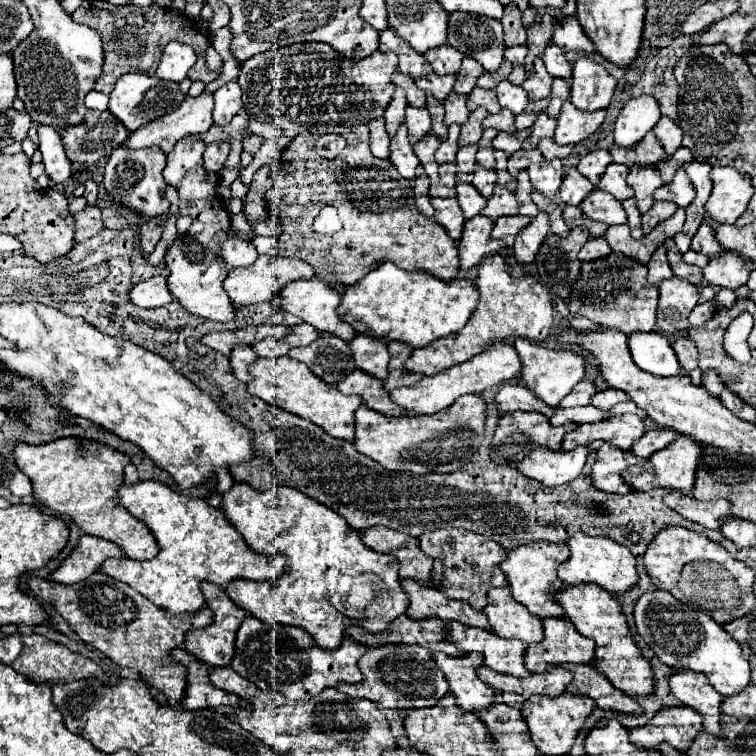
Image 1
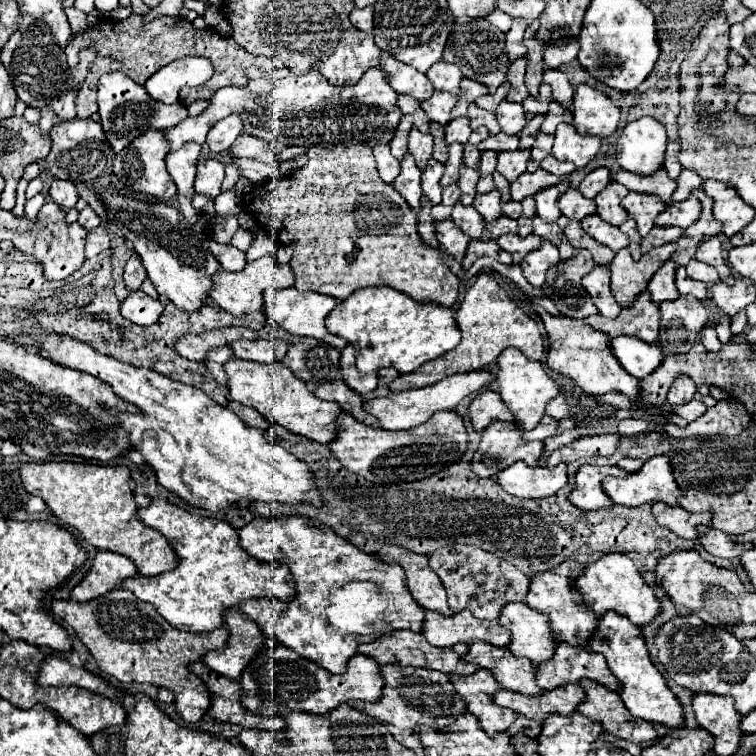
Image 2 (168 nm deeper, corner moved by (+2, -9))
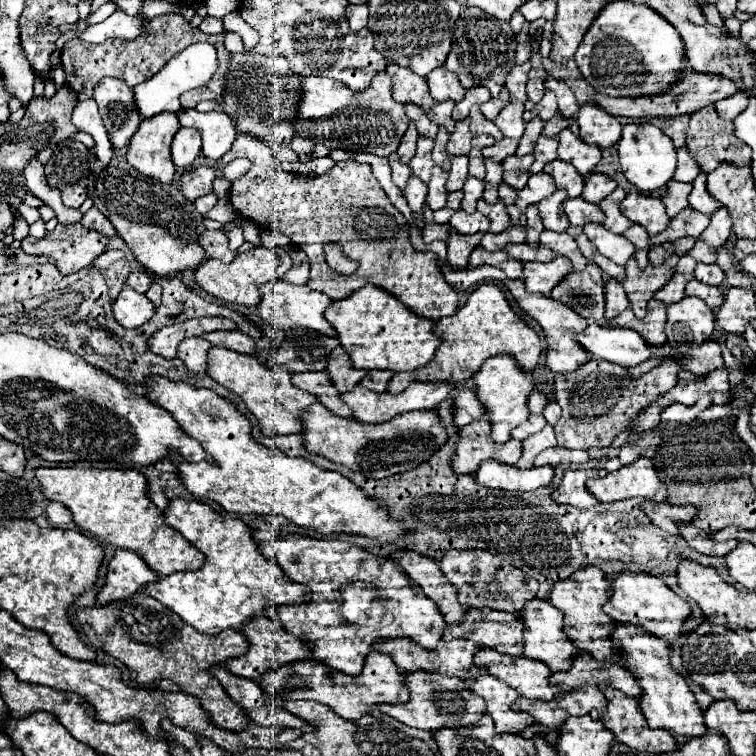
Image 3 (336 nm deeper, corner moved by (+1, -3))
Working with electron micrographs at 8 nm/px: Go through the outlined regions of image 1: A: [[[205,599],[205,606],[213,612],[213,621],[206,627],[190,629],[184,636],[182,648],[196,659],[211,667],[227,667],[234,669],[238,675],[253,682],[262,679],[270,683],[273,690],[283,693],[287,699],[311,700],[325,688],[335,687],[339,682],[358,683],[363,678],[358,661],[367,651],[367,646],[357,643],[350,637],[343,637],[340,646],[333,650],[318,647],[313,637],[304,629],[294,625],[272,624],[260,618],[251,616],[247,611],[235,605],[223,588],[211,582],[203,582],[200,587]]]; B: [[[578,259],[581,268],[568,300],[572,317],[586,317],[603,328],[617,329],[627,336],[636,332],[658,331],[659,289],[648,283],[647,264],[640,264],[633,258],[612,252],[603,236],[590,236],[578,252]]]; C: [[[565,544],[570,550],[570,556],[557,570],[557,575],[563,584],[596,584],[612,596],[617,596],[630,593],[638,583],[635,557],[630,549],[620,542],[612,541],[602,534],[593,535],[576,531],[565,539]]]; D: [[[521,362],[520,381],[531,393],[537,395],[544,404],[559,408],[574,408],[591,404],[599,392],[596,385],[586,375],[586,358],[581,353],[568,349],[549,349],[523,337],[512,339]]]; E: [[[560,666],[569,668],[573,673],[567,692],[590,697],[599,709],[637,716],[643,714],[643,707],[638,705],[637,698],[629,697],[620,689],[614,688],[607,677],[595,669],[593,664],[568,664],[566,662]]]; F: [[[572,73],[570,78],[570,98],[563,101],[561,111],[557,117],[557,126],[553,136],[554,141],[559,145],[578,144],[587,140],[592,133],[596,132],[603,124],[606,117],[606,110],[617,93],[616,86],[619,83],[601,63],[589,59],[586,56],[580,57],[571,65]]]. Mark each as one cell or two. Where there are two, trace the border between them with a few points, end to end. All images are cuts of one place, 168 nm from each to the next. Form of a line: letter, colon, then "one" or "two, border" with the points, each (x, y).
A: two, border (248, 614), (235, 632), (234, 650), (229, 665)
B: two, border (611, 252), (592, 260), (581, 261)
C: one
D: two, border (585, 378), (581, 379), (559, 401), (559, 405)
E: one
F: two, border (570, 98), (569, 100), (581, 110), (595, 111), (598, 108), (604, 110)

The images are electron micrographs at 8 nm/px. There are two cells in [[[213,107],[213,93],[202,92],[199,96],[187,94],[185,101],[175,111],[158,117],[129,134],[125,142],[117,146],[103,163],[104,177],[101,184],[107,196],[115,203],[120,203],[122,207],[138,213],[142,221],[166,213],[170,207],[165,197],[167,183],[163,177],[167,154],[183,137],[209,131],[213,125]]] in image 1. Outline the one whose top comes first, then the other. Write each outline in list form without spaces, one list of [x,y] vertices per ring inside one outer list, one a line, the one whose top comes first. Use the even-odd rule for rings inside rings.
[[[202,92],[199,96],[187,94],[185,101],[183,101],[175,111],[158,117],[156,120],[148,122],[146,125],[140,126],[135,132],[129,134],[121,147],[127,150],[157,147],[161,149],[164,154],[168,154],[174,149],[176,142],[183,139],[183,137],[209,131],[210,126],[213,125],[213,107],[213,93]]]
[[[117,146],[109,158],[105,159],[104,174],[101,184],[105,193],[115,203],[138,213],[142,221],[147,221],[166,213],[170,207],[165,197],[167,183],[163,177],[164,168],[167,165],[167,154],[157,147],[127,150]]]

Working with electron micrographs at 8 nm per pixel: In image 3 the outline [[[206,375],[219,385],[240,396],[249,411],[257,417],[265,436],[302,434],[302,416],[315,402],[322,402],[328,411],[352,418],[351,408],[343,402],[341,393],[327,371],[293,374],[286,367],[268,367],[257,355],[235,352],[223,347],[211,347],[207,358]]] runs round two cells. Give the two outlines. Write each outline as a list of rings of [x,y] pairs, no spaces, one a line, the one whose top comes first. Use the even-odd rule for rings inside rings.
[[[211,347],[207,358],[206,375],[219,385],[240,396],[249,411],[257,417],[265,436],[302,434],[302,416],[307,408],[318,402],[317,396],[293,385],[286,367],[268,367],[257,355],[235,352],[223,347]]]
[[[327,371],[293,374],[292,381],[304,392],[317,396],[318,402],[322,402],[333,414],[342,418],[353,417],[351,408],[343,402],[341,393],[337,391]]]

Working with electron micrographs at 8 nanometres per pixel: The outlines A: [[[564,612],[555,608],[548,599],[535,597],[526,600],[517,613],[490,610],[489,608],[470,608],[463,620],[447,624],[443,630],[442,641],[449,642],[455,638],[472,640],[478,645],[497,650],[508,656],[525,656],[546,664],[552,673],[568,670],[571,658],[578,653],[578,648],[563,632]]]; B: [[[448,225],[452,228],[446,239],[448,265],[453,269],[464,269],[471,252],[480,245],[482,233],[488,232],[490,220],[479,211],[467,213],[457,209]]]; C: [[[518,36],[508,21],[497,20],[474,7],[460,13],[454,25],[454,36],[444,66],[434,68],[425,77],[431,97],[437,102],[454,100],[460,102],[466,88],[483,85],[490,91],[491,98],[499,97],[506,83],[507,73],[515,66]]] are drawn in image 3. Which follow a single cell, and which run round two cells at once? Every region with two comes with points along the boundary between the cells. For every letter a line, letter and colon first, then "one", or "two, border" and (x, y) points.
A: two, border (517, 613), (516, 615), (523, 626), (524, 655)
B: two, border (452, 229), (460, 233), (481, 233)
C: two, border (444, 66), (456, 73), (459, 82), (465, 88)

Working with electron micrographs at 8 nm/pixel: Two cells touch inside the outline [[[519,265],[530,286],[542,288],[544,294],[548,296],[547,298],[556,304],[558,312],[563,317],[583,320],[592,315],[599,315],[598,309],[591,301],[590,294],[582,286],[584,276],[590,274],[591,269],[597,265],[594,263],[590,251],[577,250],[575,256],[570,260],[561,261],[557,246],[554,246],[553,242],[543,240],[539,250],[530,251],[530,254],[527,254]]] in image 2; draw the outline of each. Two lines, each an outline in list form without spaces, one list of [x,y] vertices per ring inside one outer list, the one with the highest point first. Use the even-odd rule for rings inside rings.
[[[543,240],[539,250],[530,251],[519,265],[530,286],[542,288],[546,281],[547,270],[560,261],[557,246],[554,246],[553,242]]]
[[[577,250],[570,260],[560,261],[547,270],[542,290],[550,298],[563,317],[583,320],[599,315],[590,294],[582,286],[584,276],[597,264],[588,250]]]

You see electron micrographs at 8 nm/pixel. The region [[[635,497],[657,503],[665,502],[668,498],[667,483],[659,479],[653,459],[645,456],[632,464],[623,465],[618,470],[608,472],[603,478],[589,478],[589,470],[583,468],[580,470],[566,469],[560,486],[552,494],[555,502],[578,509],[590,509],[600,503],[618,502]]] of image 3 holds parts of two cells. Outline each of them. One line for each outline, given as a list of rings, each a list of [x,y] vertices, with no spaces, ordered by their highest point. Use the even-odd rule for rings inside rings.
[[[645,456],[608,472],[603,478],[588,478],[586,486],[600,503],[635,497],[661,503],[668,498],[667,483],[659,479],[653,459]]]
[[[566,469],[560,486],[552,494],[553,500],[578,509],[590,509],[600,504],[586,486],[589,470]]]

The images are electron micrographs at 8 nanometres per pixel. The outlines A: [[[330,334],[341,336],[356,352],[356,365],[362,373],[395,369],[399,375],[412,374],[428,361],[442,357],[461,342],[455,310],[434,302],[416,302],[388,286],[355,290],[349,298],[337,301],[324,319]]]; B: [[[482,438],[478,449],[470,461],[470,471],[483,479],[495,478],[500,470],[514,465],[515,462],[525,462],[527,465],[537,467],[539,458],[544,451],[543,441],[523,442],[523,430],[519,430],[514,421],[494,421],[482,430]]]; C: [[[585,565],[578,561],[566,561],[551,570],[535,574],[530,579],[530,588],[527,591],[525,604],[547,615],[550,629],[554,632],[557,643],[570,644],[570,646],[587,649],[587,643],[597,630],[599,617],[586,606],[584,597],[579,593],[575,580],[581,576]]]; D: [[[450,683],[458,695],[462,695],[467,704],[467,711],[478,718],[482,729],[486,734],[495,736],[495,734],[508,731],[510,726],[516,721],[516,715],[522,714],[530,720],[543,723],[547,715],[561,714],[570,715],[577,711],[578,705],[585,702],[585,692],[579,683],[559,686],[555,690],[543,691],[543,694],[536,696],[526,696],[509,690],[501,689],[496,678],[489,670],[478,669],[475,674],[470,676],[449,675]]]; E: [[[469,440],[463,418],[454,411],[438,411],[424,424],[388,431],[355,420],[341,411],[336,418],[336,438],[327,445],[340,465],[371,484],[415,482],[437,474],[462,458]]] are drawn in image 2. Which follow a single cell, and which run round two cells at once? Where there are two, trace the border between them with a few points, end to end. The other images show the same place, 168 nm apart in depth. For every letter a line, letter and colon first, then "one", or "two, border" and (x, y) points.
A: one
B: one
C: one
D: two, border (501, 689), (491, 699), (497, 705), (509, 708), (517, 713)
E: one

